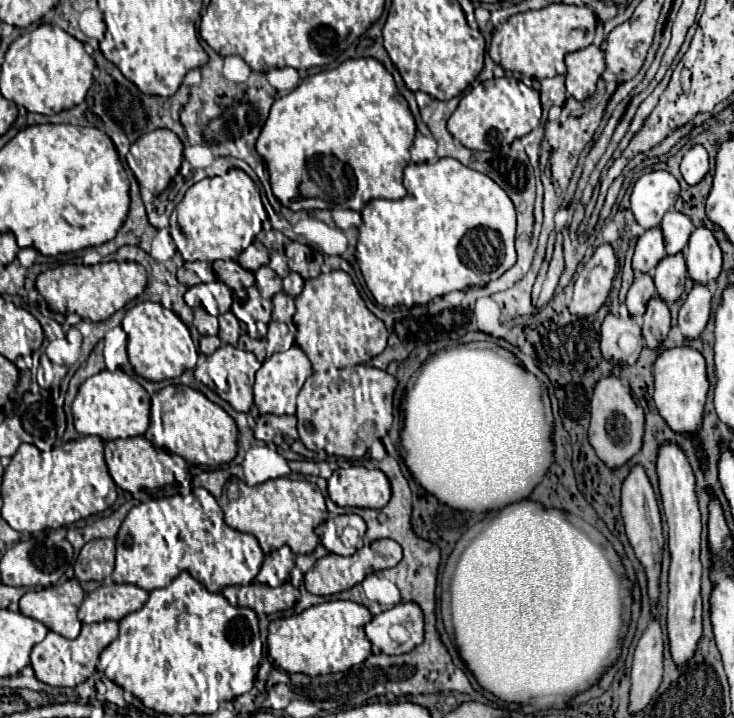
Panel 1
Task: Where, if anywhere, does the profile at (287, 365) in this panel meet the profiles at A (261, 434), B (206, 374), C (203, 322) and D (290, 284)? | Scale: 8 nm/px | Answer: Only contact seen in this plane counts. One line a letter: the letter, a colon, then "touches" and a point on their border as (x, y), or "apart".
A: touches (275, 414)
B: touches (252, 387)
C: apart
D: apart

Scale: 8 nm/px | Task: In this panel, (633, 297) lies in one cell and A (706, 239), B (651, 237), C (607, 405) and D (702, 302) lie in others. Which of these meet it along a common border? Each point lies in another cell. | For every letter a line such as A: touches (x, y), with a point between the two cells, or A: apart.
A: apart
B: touches (642, 272)
C: apart
D: apart

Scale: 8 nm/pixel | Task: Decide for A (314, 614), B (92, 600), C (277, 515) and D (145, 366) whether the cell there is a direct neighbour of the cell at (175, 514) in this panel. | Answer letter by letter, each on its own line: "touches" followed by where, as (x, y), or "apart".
A: apart
B: touches (131, 584)
C: touches (238, 530)
D: apart

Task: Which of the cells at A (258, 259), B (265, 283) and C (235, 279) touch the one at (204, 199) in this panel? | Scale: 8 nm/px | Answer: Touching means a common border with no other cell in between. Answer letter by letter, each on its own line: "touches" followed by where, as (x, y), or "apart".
A: touches (244, 248)
B: apart
C: touches (224, 259)

